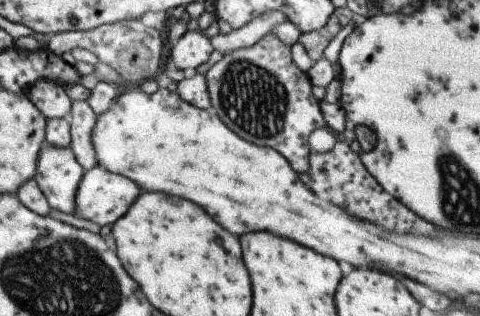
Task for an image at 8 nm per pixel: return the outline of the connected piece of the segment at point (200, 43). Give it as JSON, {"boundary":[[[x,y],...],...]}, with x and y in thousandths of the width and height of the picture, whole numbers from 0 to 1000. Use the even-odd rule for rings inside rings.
{"boundary":[[[388,95],[379,111],[356,136],[354,193],[367,218],[408,218],[431,193],[444,149],[425,108],[417,98]]]}

